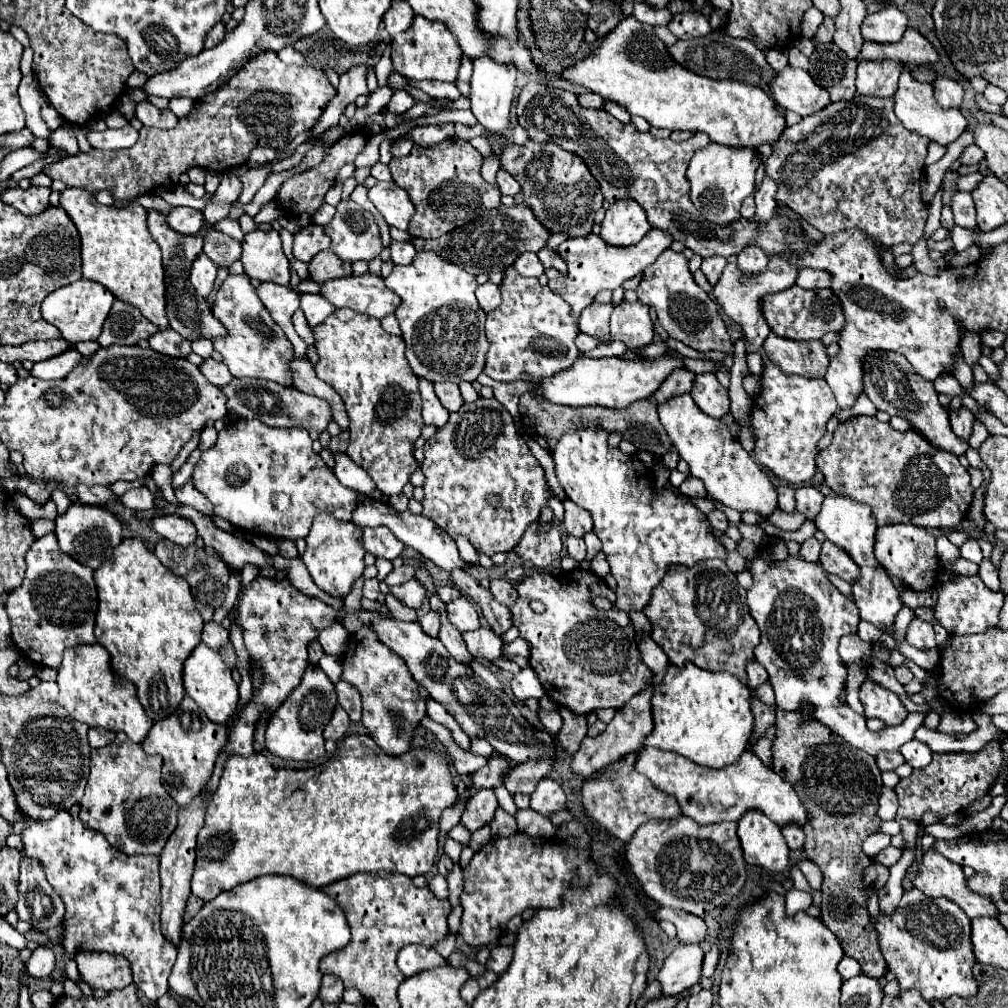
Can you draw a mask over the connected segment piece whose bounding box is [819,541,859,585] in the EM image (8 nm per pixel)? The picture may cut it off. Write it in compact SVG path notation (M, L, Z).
M831 541L823 543L819 561L821 561L821 565L827 573L841 577L849 585L853 585L857 581L857 575L859 575L857 563L853 563L853 559L841 547L837 547L835 543L831 543Z

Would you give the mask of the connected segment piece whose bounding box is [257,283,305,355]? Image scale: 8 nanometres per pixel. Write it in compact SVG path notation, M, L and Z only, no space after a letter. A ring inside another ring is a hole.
M261 283L257 287L257 295L261 297L263 305L267 307L267 311L271 313L275 323L285 331L285 335L291 341L297 355L303 355L305 343L295 333L293 321L291 321L293 313L299 309L299 293L289 287L277 287L275 283Z

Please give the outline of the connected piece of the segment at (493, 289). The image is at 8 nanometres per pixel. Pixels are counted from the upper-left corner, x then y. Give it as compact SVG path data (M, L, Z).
M491 281L479 285L479 287L477 287L477 301L479 301L479 305L481 305L481 309L483 309L485 313L497 309L499 303L501 303L499 285L495 285L495 283L491 283Z

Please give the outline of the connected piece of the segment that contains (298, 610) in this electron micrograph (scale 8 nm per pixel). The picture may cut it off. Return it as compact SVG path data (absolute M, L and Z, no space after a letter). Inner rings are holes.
M257 577L251 587L247 587L243 599L237 607L229 611L229 617L235 617L243 627L245 647L249 655L257 659L257 663L265 671L263 685L253 693L251 703L243 709L239 717L229 721L231 735L229 743L223 751L231 755L251 755L253 753L253 731L255 723L263 711L277 709L285 697L299 685L303 671L307 669L307 643L319 635L321 629L329 627L335 621L335 611L315 597L307 597L295 587L289 585L287 579L269 579Z

